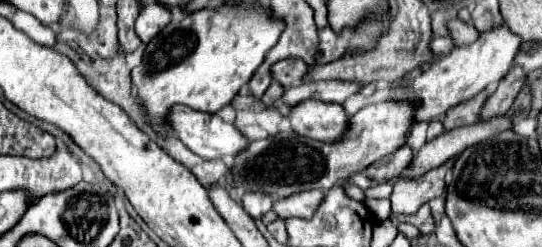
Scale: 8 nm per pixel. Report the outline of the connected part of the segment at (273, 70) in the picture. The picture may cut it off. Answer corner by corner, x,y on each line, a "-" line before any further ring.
286,58
286,60
280,60
278,64
270,66
270,74
276,82
280,82
282,86
286,84
292,84
292,82
300,82
302,76
306,74
308,70
308,64
300,58

